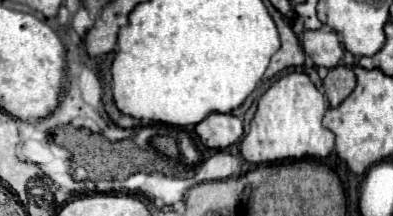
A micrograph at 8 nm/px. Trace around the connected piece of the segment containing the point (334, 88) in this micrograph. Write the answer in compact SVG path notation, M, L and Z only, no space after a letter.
M338 65L332 67L324 79L324 93L330 107L338 107L356 87L356 75L350 67Z

